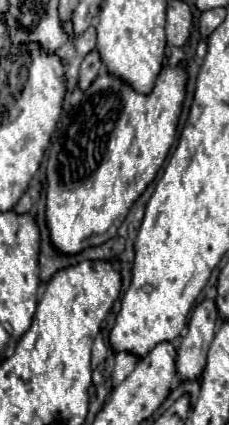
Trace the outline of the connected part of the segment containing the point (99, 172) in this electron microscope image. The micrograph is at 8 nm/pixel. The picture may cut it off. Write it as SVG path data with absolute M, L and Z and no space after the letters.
M164 65L156 87L150 95L134 93L126 83L102 71L84 91L78 107L74 107L54 131L50 141L50 157L46 163L46 225L54 249L62 255L78 255L88 247L96 247L112 239L130 213L134 201L146 191L148 183L162 167L170 145L174 143L178 113L184 99L186 71L182 67Z

